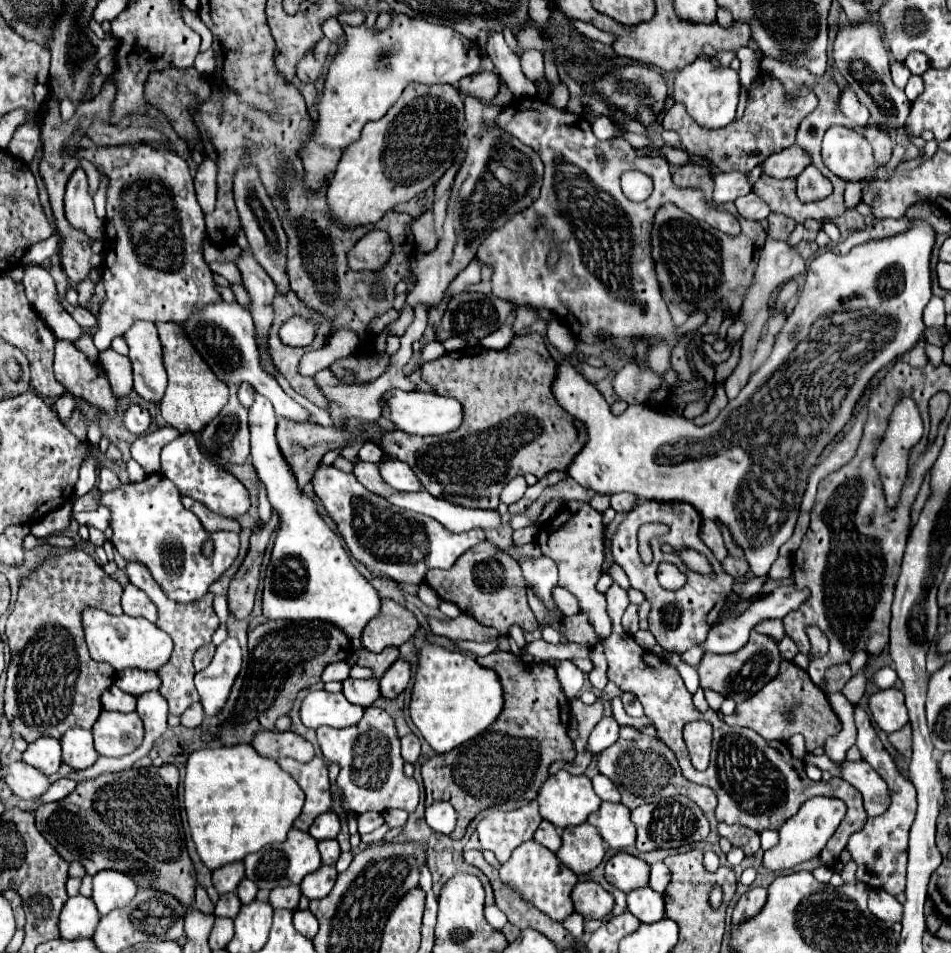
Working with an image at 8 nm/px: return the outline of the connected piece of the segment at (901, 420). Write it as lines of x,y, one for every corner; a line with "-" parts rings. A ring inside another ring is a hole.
904,397
896,407
894,407
894,415
890,419
890,427
884,435
884,441
880,443
878,451
876,451
876,467
878,471
882,471
882,483
886,487
886,499
890,499
890,503
894,503
894,499
898,499
898,491
902,489
902,479
906,477
906,463
908,463
908,449
912,445
916,445
922,437
922,419
920,413
914,405
914,401
910,397

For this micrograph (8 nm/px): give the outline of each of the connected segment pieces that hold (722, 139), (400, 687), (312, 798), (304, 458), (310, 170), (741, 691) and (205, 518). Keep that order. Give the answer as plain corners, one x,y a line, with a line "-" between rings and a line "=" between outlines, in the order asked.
760,75
756,85
750,91
750,101
748,101
748,107
746,107
746,113
742,119
734,119
730,125
726,125
722,129
710,131
710,129
704,129
698,123
694,123
694,119
690,119
690,115
686,113
686,109
680,103
674,103
668,109
668,113
662,121
662,127
678,131
682,137
682,147
690,155
700,155
702,159
710,161
710,165
716,167
718,171
748,173
756,165
760,165
762,159
766,159
768,155
794,145
798,123
806,117
806,113
814,111
816,103
818,103
818,99
810,89
802,89
796,101
786,103
784,87
776,79
770,79
768,75
=
398,657
394,661
394,665
384,673
384,677
380,679
380,693
384,697
396,697
398,693
402,693
410,681
410,663
404,657
=
290,757
278,759
278,765
290,773
296,783
306,793
306,805
302,809
302,815
296,819
294,827
308,831
308,827
314,823
314,819
332,807
332,795
330,795
330,779
328,769
324,763
324,757
314,757
308,763
298,763
=
280,419
278,421
276,439
278,439
280,451
286,457
286,461
290,463
290,467
292,467
292,471
294,471
294,475
296,475
296,479
298,479
302,489
312,479
312,473
316,471
316,465
324,457
324,453
330,451
330,449
336,449
336,447
344,447
348,443
346,427
340,425
340,423
338,423
338,427
342,429
342,433
338,433
336,429
314,425
314,423
296,423
296,421
288,421
288,419
=
392,15
392,27
378,35
364,25
344,25
344,31
348,41
344,49
338,49
328,69
324,95
318,105
320,117
316,121
316,131
310,143
300,149
308,189
320,189
328,181
346,145
358,139
366,121
384,117
408,83
456,85
462,77
476,73
482,61
478,45
464,35
422,19
406,19
406,15
=
752,629
750,641
736,653
730,655
716,655
716,653
706,653
698,665
698,675
700,675
700,685
704,689
714,689
722,693
724,697
732,697
736,703
750,699
754,693
758,693
768,681
772,681
778,675
782,663
782,655
778,651
778,641
774,641
768,635
758,633
=
182,497
182,503
186,509
194,511
196,517
202,521
202,527
210,533
218,533
218,531
234,531
234,533
240,533
242,527
238,521
234,519
222,519
220,515
214,515
206,505
202,505
200,501
194,501
190,497

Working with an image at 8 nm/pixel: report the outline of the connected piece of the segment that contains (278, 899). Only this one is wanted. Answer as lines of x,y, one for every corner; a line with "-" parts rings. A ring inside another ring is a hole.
288,885
288,887
276,887
270,893
270,905
274,909
278,907
286,907
286,909
296,909
298,901
300,901
300,887
298,885

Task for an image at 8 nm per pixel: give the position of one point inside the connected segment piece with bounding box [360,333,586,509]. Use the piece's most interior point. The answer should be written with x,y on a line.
512,425

